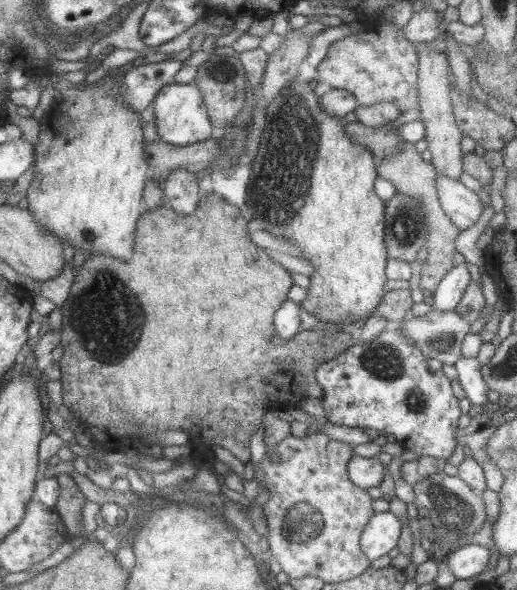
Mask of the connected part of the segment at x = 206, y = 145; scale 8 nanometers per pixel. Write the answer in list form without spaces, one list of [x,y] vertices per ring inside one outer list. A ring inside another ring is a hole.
[[[207,138],[189,145],[171,145],[163,141],[147,142],[146,162],[148,177],[164,187],[166,177],[175,169],[196,173],[205,169],[218,156],[215,138]]]

